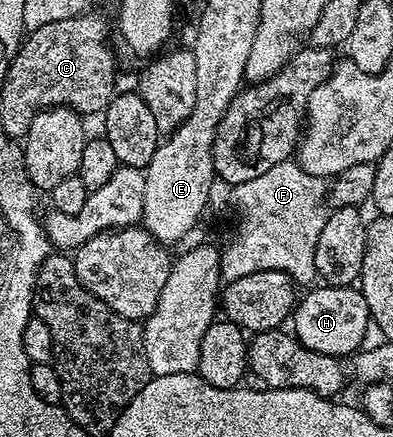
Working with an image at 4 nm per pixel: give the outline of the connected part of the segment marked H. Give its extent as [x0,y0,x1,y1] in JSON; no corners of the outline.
[292,284,372,355]

